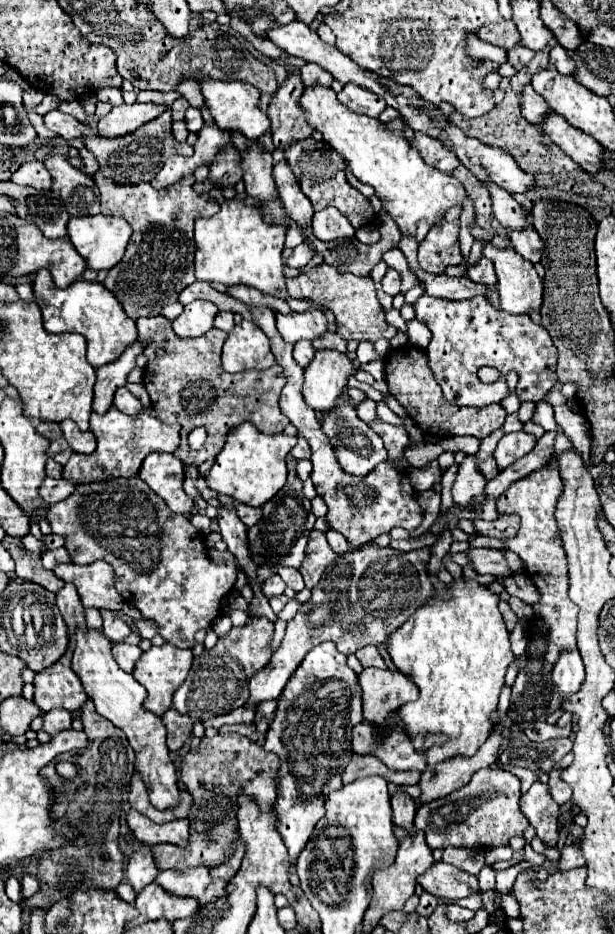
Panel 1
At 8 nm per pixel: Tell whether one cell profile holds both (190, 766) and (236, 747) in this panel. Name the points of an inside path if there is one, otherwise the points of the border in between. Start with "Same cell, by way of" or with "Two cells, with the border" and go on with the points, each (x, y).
Same cell, by way of (216, 748)

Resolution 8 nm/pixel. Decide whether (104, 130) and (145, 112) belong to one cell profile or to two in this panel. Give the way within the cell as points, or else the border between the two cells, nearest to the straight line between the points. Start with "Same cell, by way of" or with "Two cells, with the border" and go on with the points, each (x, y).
Same cell, by way of (125, 122)

